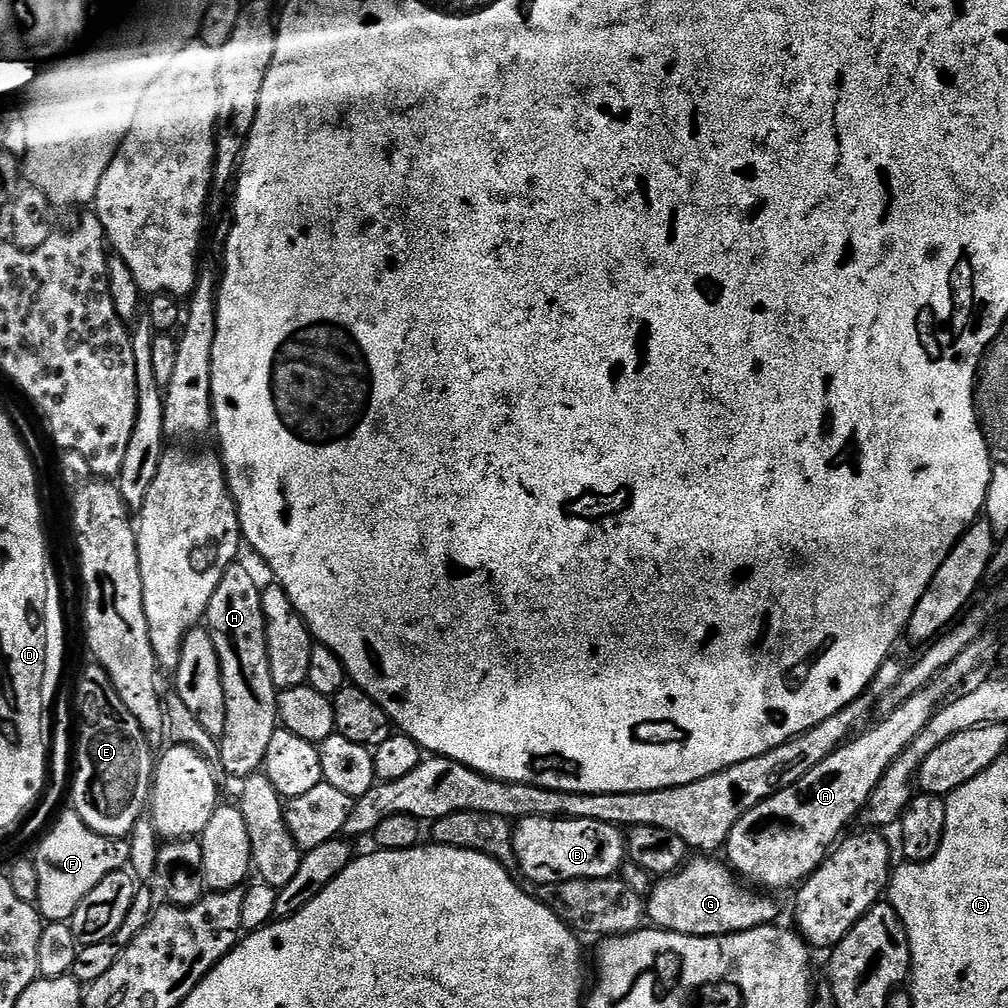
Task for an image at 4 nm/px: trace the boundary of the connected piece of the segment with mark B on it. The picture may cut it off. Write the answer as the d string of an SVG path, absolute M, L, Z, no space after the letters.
M526 818L515 825L512 834L515 863L520 864L519 875L543 886L559 886L572 880L611 880L626 863L626 836L612 824L597 820L573 820L571 818Z

